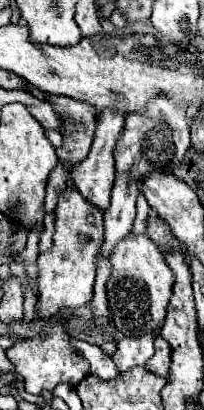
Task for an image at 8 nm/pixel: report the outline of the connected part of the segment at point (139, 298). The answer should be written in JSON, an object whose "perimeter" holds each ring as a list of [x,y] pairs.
{"perimeter":[[[128,234],[120,244],[116,244],[110,262],[112,276],[106,288],[116,330],[122,336],[142,336],[146,332],[158,330],[162,326],[162,320],[166,318],[166,308],[174,286],[174,272],[166,264],[160,248],[148,236],[136,238]]]}

